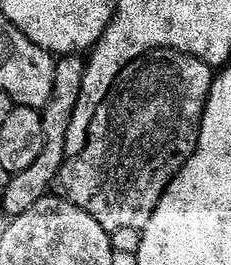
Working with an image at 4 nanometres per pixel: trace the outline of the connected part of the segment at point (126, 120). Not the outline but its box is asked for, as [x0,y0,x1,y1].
[58,49,213,235]

